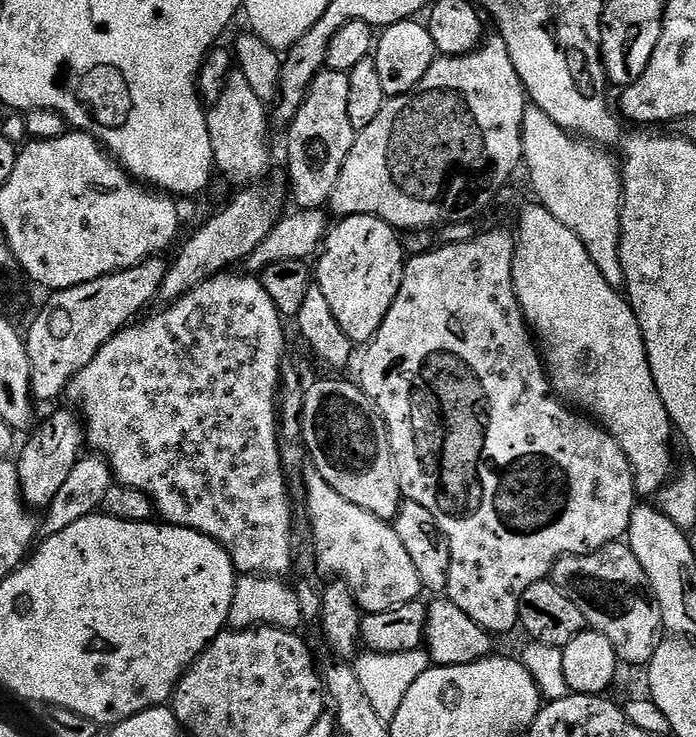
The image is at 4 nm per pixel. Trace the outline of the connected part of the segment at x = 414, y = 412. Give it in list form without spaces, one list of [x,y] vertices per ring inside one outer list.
[[[496,228],[473,240],[460,240],[457,244],[438,248],[413,255],[405,263],[402,286],[398,286],[398,298],[394,298],[394,306],[390,306],[386,318],[382,318],[382,326],[378,326],[376,337],[369,340],[363,349],[364,361],[360,364],[358,383],[372,399],[380,419],[388,428],[392,461],[403,499],[418,502],[418,506],[430,510],[430,514],[434,514],[434,522],[438,522],[442,534],[446,534],[446,542],[450,542],[447,599],[452,600],[454,606],[462,610],[462,614],[478,622],[478,626],[487,632],[512,632],[517,631],[520,622],[519,602],[522,594],[539,580],[549,579],[557,560],[564,556],[584,556],[627,537],[630,518],[638,503],[636,477],[632,474],[626,454],[622,454],[622,446],[618,446],[615,438],[595,420],[573,410],[552,391],[539,347],[514,290],[515,235],[504,228]]]

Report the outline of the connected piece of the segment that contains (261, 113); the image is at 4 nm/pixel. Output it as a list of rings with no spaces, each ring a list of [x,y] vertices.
[[[234,70],[228,75],[228,81],[226,82],[226,90],[222,90],[222,98],[218,98],[218,102],[211,105],[207,109],[208,114],[208,129],[210,130],[210,146],[212,147],[212,158],[217,169],[220,168],[224,171],[224,176],[228,180],[233,180],[234,183],[240,184],[236,186],[251,186],[255,185],[257,182],[263,181],[265,179],[264,171],[268,168],[268,116],[270,120],[269,109],[262,102],[262,98],[257,98],[254,94],[254,90],[246,82],[246,77],[239,71]]]

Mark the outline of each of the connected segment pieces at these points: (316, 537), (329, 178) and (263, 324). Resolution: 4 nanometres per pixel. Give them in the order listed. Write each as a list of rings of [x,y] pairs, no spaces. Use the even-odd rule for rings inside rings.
[[[314,470],[308,476],[308,520],[312,523],[312,544],[316,547],[316,568],[324,578],[335,578],[342,581],[351,590],[356,605],[361,613],[381,612],[402,606],[411,600],[421,599],[422,589],[418,570],[414,570],[411,558],[398,538],[395,527],[389,521],[378,518],[358,506],[354,502],[346,502],[322,474]]]
[[[321,70],[308,87],[308,96],[302,102],[296,117],[287,125],[288,128],[288,172],[290,183],[290,200],[297,209],[324,208],[334,194],[334,186],[338,186],[338,174],[342,174],[342,166],[350,154],[356,141],[354,126],[350,126],[350,78],[347,72],[329,72]]]
[[[227,270],[210,277],[184,296],[161,307],[162,310],[157,316],[152,316],[149,320],[141,319],[121,330],[114,338],[110,338],[110,342],[106,342],[98,350],[98,354],[94,354],[90,366],[82,369],[68,383],[66,396],[67,399],[70,398],[74,403],[84,407],[82,420],[86,425],[87,447],[107,460],[113,477],[119,483],[134,486],[134,490],[142,490],[147,494],[152,499],[161,521],[177,524],[179,528],[198,530],[217,540],[230,554],[237,573],[284,578],[292,568],[292,500],[288,497],[288,480],[284,477],[286,469],[278,431],[280,374],[286,364],[284,361],[285,321],[255,275],[235,276],[234,273],[236,272]]]

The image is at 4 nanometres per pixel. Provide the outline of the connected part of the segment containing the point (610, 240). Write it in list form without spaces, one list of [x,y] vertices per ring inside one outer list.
[[[530,104],[525,107],[523,116],[523,165],[528,170],[535,199],[541,206],[548,209],[564,226],[566,230],[574,230],[586,246],[586,254],[602,270],[602,278],[610,282],[610,286],[620,290],[625,287],[620,261],[620,226],[621,210],[623,208],[623,173],[619,163],[605,149],[583,139],[574,137],[558,126],[540,107]]]

